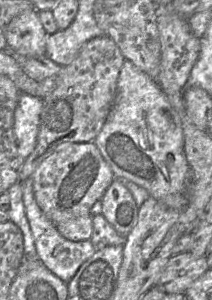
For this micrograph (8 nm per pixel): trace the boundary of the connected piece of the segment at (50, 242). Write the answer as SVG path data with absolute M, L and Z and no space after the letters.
M30 177L20 183L22 188L22 201L34 239L37 257L50 272L67 284L74 277L79 267L89 259L96 250L90 239L74 242L60 235L55 225L44 215L35 200L32 178Z

